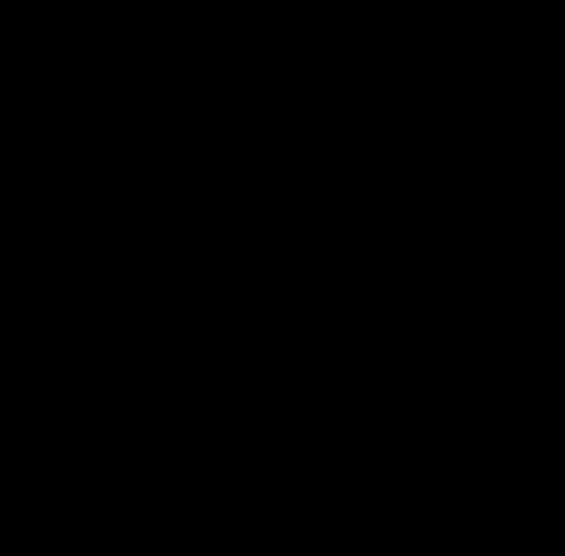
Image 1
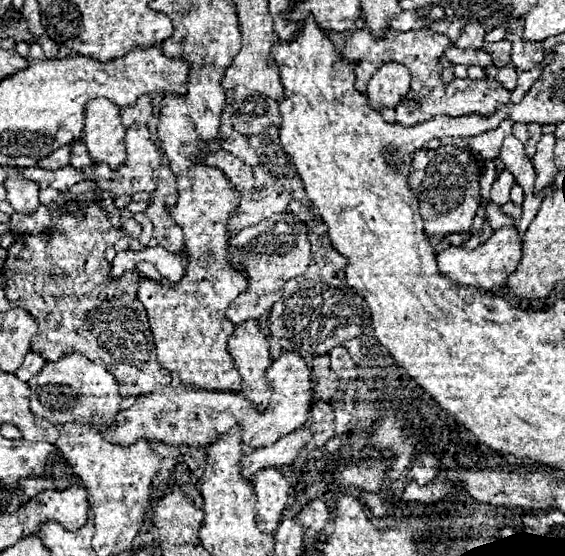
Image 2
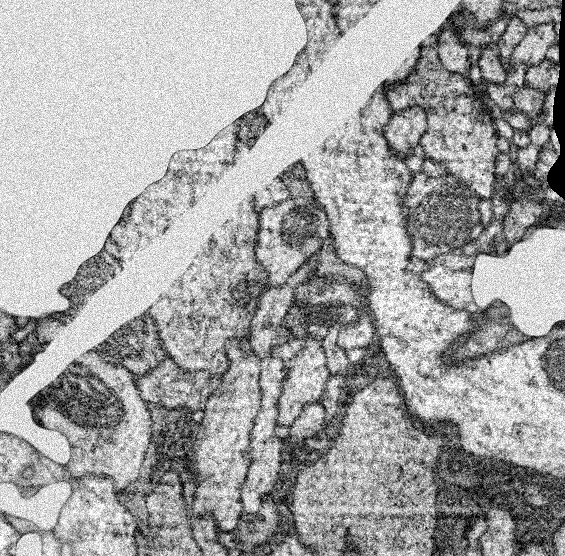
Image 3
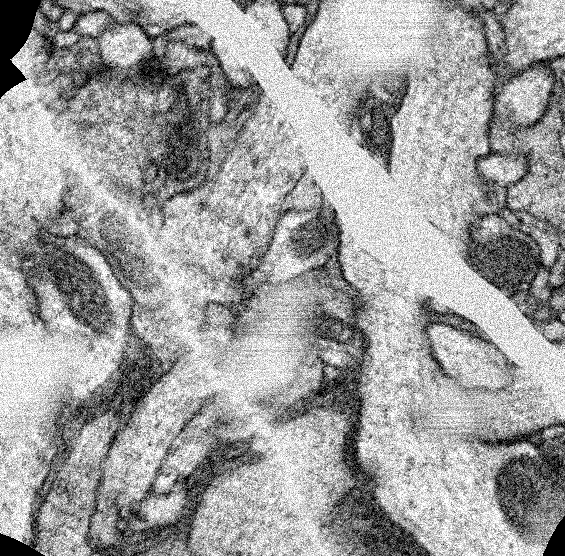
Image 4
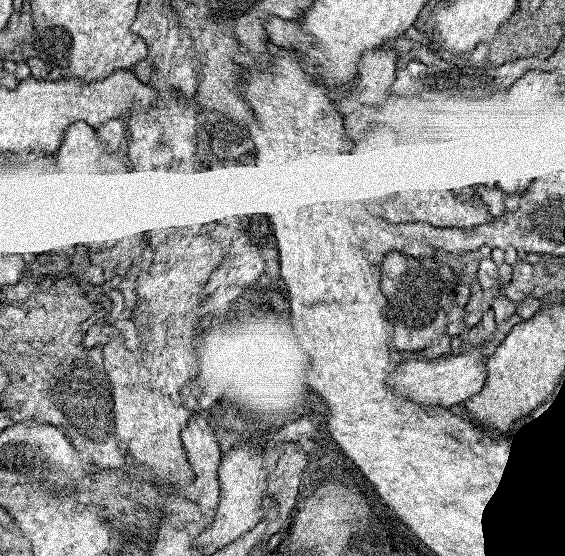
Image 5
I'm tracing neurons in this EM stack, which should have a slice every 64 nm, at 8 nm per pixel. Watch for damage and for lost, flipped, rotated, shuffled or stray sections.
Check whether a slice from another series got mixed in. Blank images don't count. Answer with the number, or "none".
none

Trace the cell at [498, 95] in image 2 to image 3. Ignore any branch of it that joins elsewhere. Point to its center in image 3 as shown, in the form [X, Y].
[460, 132]

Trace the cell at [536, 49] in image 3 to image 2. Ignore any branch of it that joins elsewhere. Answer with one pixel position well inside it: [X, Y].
[556, 13]

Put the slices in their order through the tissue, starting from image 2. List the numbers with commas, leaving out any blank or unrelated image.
2, 5, 4, 3

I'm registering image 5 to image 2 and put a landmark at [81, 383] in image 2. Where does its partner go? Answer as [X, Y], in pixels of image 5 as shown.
[39, 447]

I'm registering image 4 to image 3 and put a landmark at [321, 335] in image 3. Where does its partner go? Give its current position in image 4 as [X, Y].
[308, 342]

